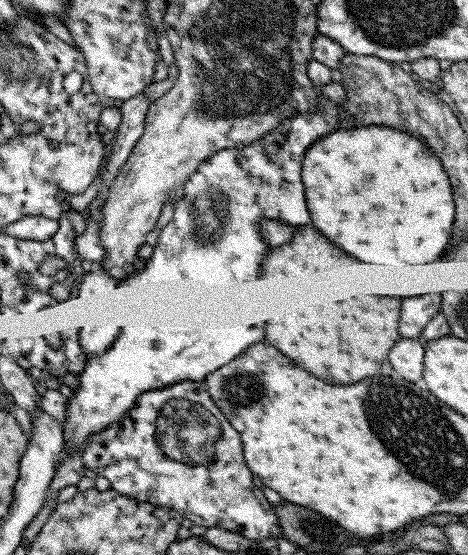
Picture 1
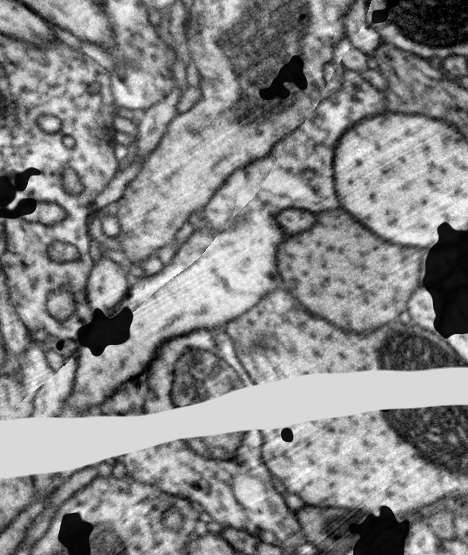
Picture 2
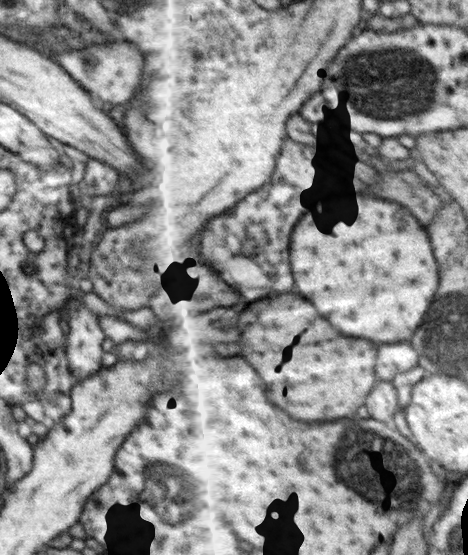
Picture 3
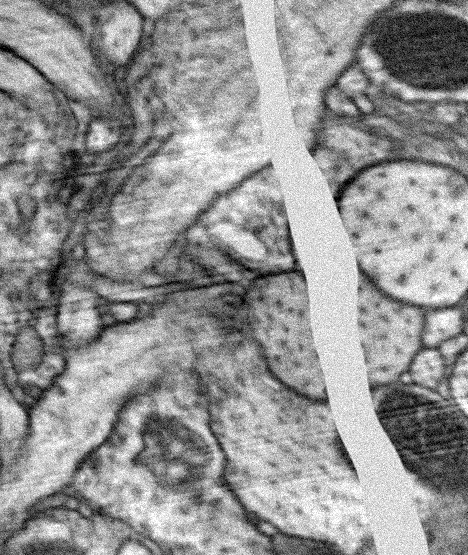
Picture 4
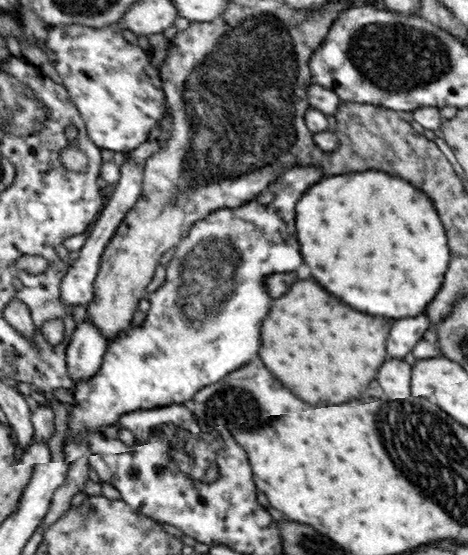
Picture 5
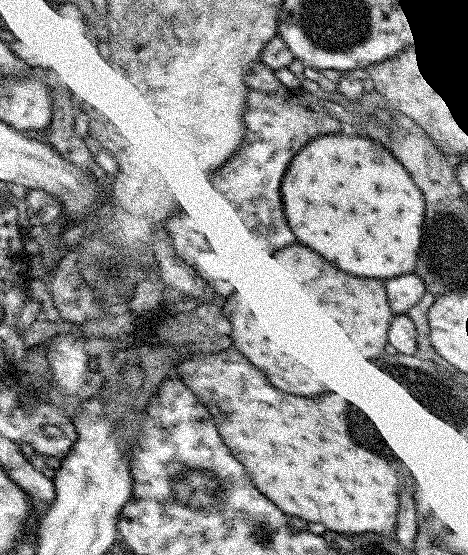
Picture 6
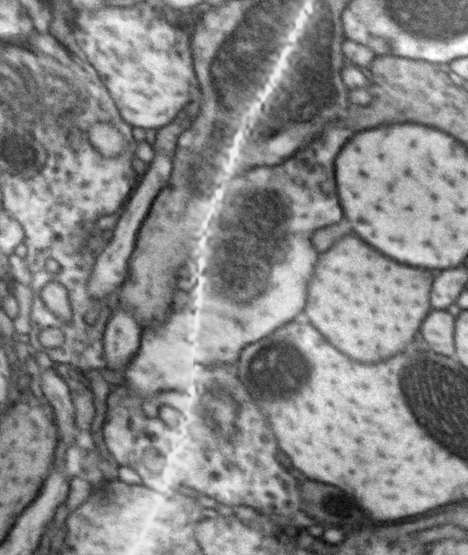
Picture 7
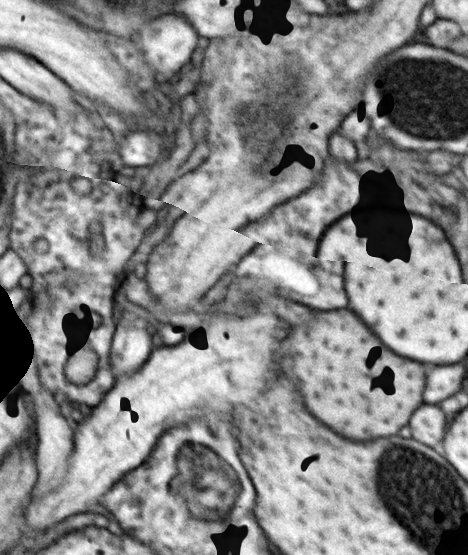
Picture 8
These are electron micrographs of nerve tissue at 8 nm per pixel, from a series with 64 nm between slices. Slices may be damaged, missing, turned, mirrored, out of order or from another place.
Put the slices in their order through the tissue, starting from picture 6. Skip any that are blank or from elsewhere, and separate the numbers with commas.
6, 3, 4, 8, 2, 1, 5, 7

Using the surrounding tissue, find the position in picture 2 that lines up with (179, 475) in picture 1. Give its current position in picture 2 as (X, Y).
(197, 465)

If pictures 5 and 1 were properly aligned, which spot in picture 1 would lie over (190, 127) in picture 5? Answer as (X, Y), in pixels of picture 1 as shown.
(191, 74)

